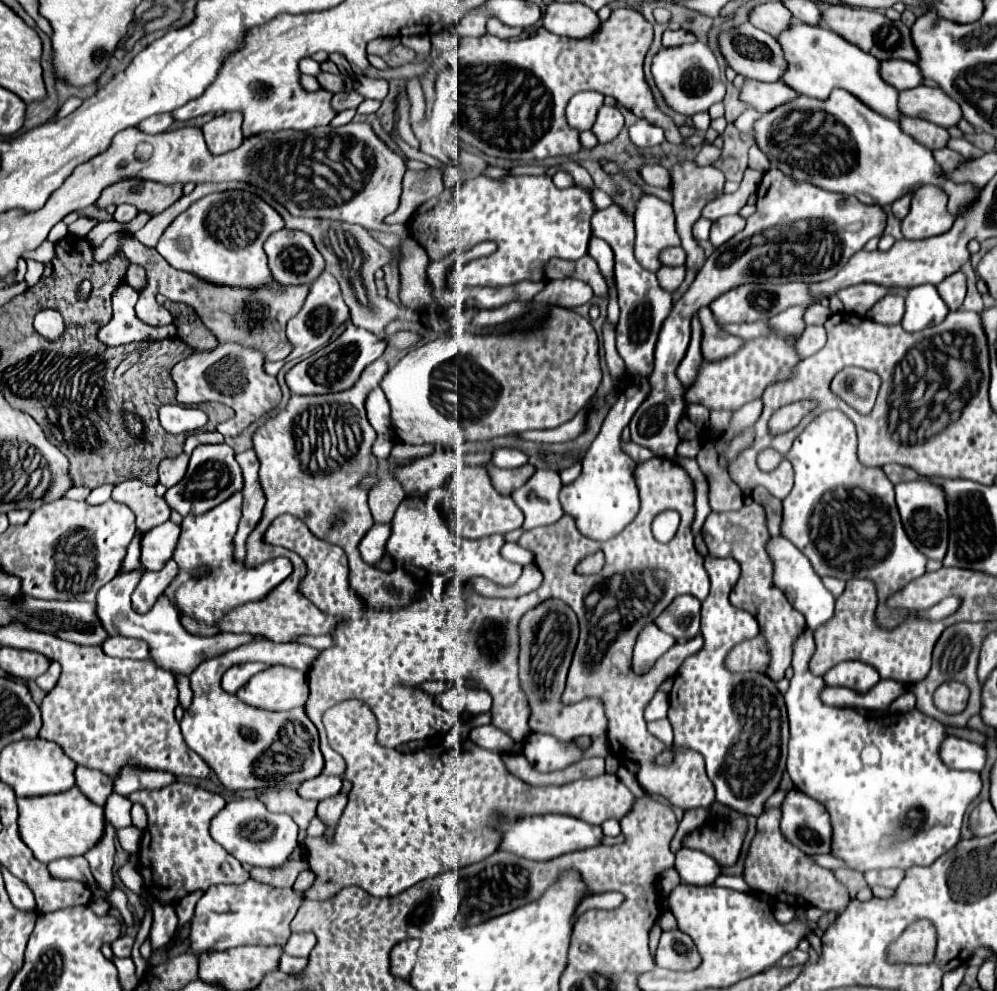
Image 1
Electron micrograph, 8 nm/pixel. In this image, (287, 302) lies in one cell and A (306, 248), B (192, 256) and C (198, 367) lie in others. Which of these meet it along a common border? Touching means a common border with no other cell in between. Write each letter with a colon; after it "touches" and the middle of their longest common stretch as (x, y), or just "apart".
A: touches (293, 285)
B: touches (204, 280)
C: touches (246, 345)

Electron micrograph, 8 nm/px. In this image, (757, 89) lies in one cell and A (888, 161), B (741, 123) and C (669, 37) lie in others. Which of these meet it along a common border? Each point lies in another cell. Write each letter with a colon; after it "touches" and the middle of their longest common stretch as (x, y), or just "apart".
A: touches (779, 104)
B: touches (754, 109)
C: apart

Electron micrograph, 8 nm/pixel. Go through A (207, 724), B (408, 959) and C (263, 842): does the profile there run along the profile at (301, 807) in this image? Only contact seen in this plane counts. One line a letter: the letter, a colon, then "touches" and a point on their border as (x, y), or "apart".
A: touches (277, 786)
B: apart
C: touches (277, 812)

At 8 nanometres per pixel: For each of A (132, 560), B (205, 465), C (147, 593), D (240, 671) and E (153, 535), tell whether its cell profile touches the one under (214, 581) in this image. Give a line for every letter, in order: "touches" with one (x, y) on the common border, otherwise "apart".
A: apart
B: touches (214, 506)
C: touches (176, 576)
D: apart
E: touches (177, 541)

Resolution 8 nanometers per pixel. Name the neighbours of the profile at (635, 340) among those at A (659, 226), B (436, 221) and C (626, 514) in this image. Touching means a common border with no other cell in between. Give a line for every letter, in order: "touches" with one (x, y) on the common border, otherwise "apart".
A: touches (633, 250)
B: touches (590, 223)
C: touches (639, 376)

